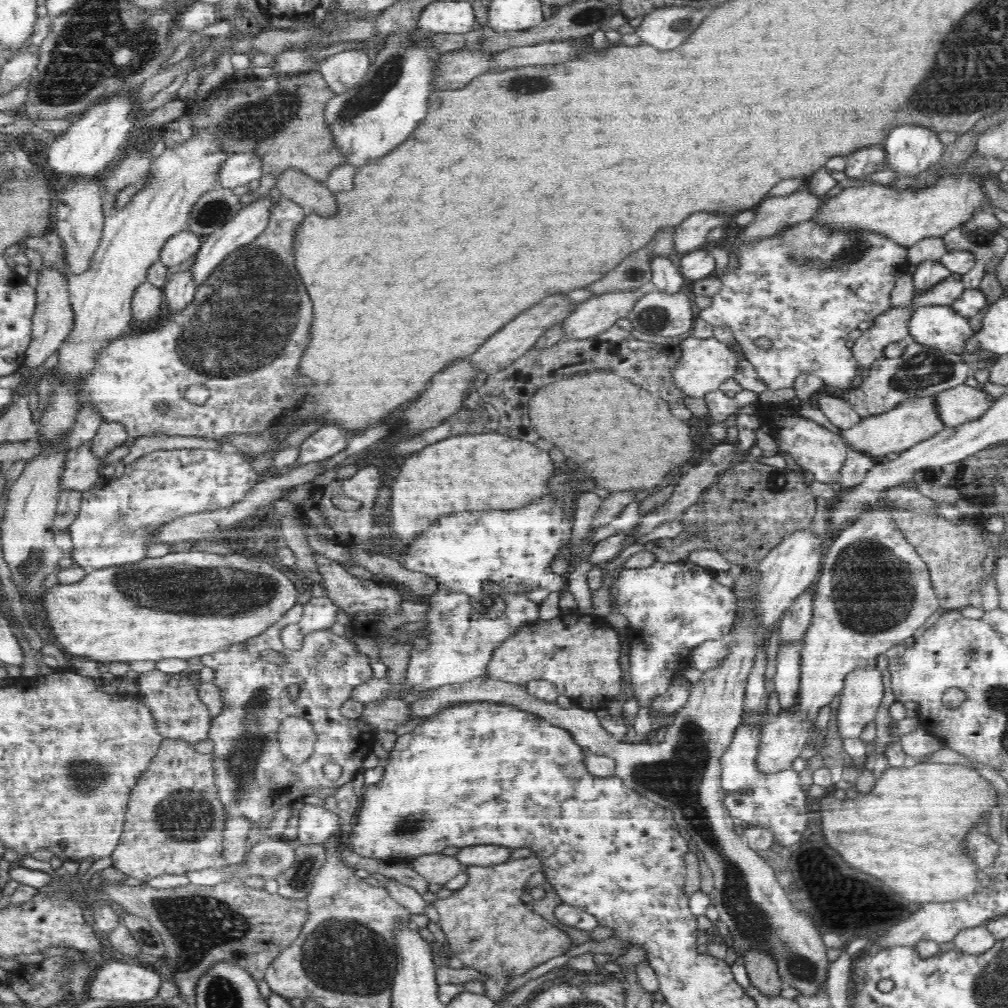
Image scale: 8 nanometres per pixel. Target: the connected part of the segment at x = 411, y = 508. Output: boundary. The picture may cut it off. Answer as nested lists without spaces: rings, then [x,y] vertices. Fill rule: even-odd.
[[[497,432],[466,433],[464,436],[452,436],[448,440],[440,440],[428,448],[405,456],[404,462],[398,468],[398,474],[390,484],[392,489],[388,510],[388,514],[392,514],[390,528],[395,536],[408,545],[434,520],[446,516],[448,512],[522,508],[524,504],[530,504],[541,496],[551,493],[546,484],[554,469],[554,462],[548,456],[548,452],[536,448],[530,442],[516,440],[516,437]]]

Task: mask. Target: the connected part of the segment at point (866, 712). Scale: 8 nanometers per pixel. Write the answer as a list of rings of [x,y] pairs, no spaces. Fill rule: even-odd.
[[[877,665],[858,667],[856,670],[849,672],[843,682],[843,689],[840,694],[840,705],[838,710],[838,729],[840,737],[858,738],[862,730],[869,722],[875,721],[878,715],[878,706],[886,694],[889,693],[887,688],[887,674],[880,672]]]

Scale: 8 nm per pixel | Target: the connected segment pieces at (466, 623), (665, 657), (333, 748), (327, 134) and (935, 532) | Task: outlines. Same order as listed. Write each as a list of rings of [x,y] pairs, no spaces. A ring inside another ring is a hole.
[[[439,588],[432,596],[428,596],[422,604],[429,605],[429,612],[424,621],[429,622],[429,627],[417,632],[420,638],[429,641],[429,646],[424,651],[413,648],[411,660],[408,662],[405,684],[412,693],[424,697],[428,690],[472,680],[476,677],[485,677],[486,666],[491,660],[492,654],[504,640],[514,636],[520,626],[539,620],[540,605],[531,602],[526,595],[510,595],[502,593],[502,608],[496,604],[495,593],[491,594],[494,600],[492,612],[478,614],[472,607],[471,599],[465,593],[448,593]]]
[[[688,560],[678,562],[656,561],[648,568],[624,569],[615,580],[617,587],[617,611],[623,615],[634,634],[642,640],[630,640],[632,652],[629,657],[627,682],[640,709],[647,708],[657,696],[662,696],[670,688],[670,682],[682,676],[686,664],[690,663],[690,654],[696,646],[708,640],[726,639],[737,616],[735,593],[715,580],[715,576],[706,568]]]
[[[296,604],[289,612],[281,617],[281,620],[272,624],[267,632],[261,636],[248,640],[246,643],[236,645],[228,651],[214,652],[212,655],[204,655],[200,660],[204,666],[214,670],[212,682],[221,690],[224,708],[218,716],[214,717],[209,730],[208,739],[213,744],[212,768],[215,776],[215,785],[218,789],[218,798],[223,804],[225,816],[228,818],[247,818],[253,826],[270,828],[274,816],[278,810],[291,806],[291,804],[305,796],[318,796],[320,790],[326,794],[332,794],[332,788],[338,789],[344,783],[352,781],[358,770],[362,768],[362,762],[371,753],[376,731],[370,725],[362,723],[359,719],[348,720],[341,714],[344,702],[348,700],[354,688],[364,684],[373,676],[370,659],[368,656],[356,650],[356,645],[351,639],[334,635],[331,630],[314,630],[304,638],[301,650],[290,650],[284,646],[281,633],[285,627],[290,627],[302,621],[304,606]],[[264,650],[272,650],[280,653],[286,659],[283,665],[266,663],[260,655]],[[290,684],[298,684],[299,697],[291,701],[286,689]],[[298,716],[308,720],[316,733],[317,742],[312,756],[302,762],[294,764],[284,756],[280,750],[278,741],[278,726],[286,718]],[[334,762],[342,767],[341,776],[337,780],[330,780],[322,771],[322,768]]]
[[[319,71],[311,73],[303,73],[298,76],[281,76],[278,74],[268,76],[268,78],[258,78],[255,75],[252,75],[245,81],[242,81],[238,84],[230,82],[226,83],[223,81],[216,88],[212,89],[209,93],[210,96],[207,99],[197,103],[190,104],[184,115],[188,115],[189,118],[193,118],[193,133],[200,134],[200,132],[211,132],[214,134],[216,143],[220,143],[220,151],[230,151],[231,154],[246,154],[248,152],[251,155],[258,156],[261,162],[263,163],[263,175],[271,175],[275,180],[278,175],[282,172],[286,172],[288,168],[296,168],[301,172],[304,172],[306,175],[312,177],[316,181],[325,182],[326,177],[338,166],[344,165],[347,163],[347,158],[343,156],[343,152],[338,149],[336,145],[336,140],[334,134],[332,133],[331,127],[328,125],[325,111],[327,105],[331,98],[334,98],[336,95],[328,86],[328,83],[323,79],[322,74]]]
[[[890,507],[890,516],[897,529],[901,530],[904,538],[929,568],[930,581],[938,596],[940,610],[962,610],[969,606],[969,597],[977,590],[985,576],[982,564],[986,560],[988,543],[980,535],[982,528],[985,528],[984,524],[976,522],[982,518],[966,516],[961,523],[952,524],[936,513],[916,514],[898,507]]]

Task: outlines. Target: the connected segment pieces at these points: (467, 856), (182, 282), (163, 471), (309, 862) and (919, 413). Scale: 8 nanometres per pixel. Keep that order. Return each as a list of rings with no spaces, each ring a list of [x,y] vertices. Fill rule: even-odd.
[[[482,844],[460,848],[456,860],[463,865],[490,866],[510,861],[512,849],[496,844]]]
[[[190,269],[169,275],[162,287],[165,309],[168,312],[184,310],[194,300],[197,286]]]
[[[222,446],[221,449],[186,449],[158,450],[150,452],[125,465],[125,471],[120,478],[102,479],[98,484],[82,493],[81,505],[68,527],[73,544],[71,558],[78,566],[87,571],[98,571],[100,568],[110,568],[132,562],[140,562],[146,557],[146,551],[156,544],[154,532],[164,524],[186,516],[208,510],[220,510],[230,504],[240,502],[250,488],[258,481],[256,471],[250,466],[250,459],[240,452]]]
[[[297,839],[292,840],[297,846],[297,859],[284,874],[276,878],[278,893],[289,899],[302,900],[312,888],[314,878],[326,861],[326,849],[323,844],[301,844]]]
[[[933,396],[910,399],[898,404],[888,412],[861,418],[858,424],[854,424],[848,430],[841,430],[840,435],[846,440],[848,446],[866,453],[866,455],[885,456],[889,452],[904,452],[912,448],[914,444],[932,438],[940,430],[945,428],[944,421],[938,415],[936,399]]]

